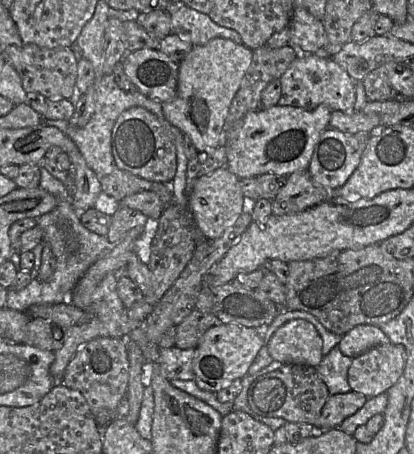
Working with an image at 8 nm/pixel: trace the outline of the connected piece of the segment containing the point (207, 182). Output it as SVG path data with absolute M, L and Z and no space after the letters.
M221 167L197 179L189 195L189 209L193 214L195 227L203 237L215 239L233 225L243 211L250 211L249 201L251 199L242 194L240 178L226 167Z

